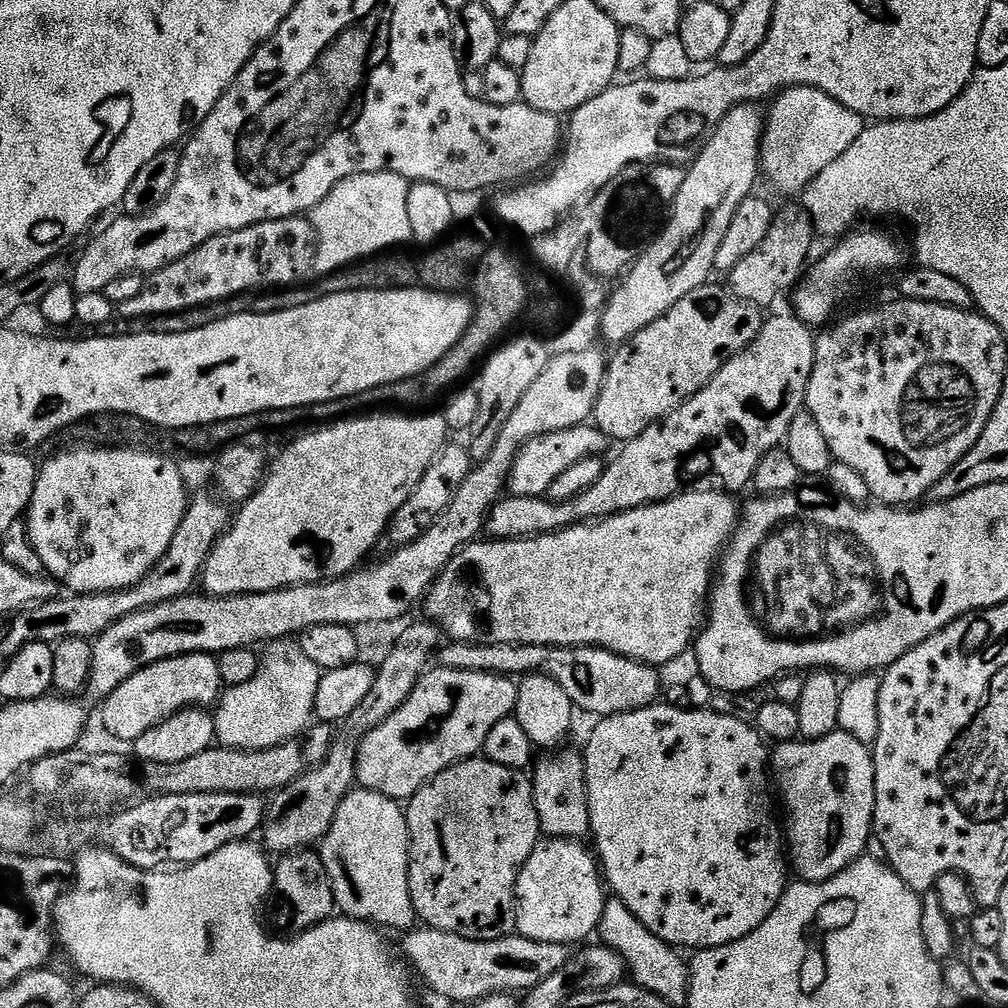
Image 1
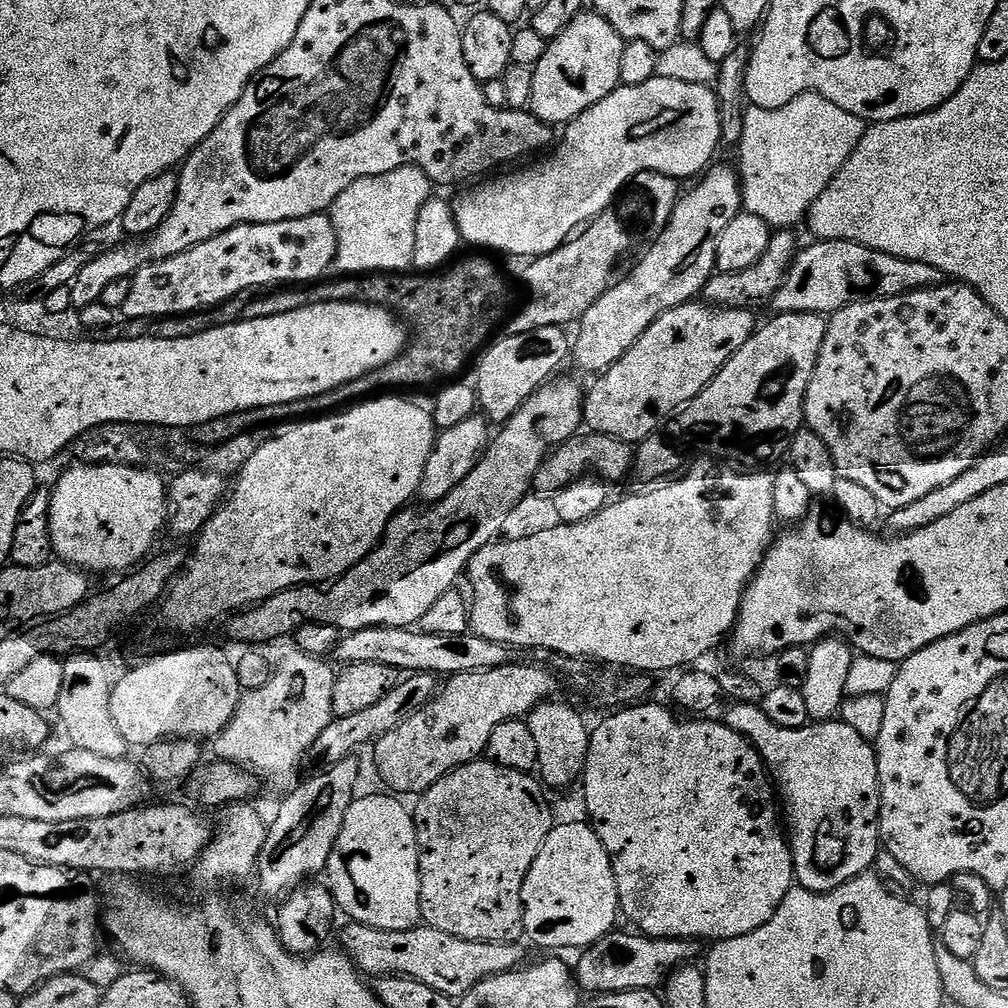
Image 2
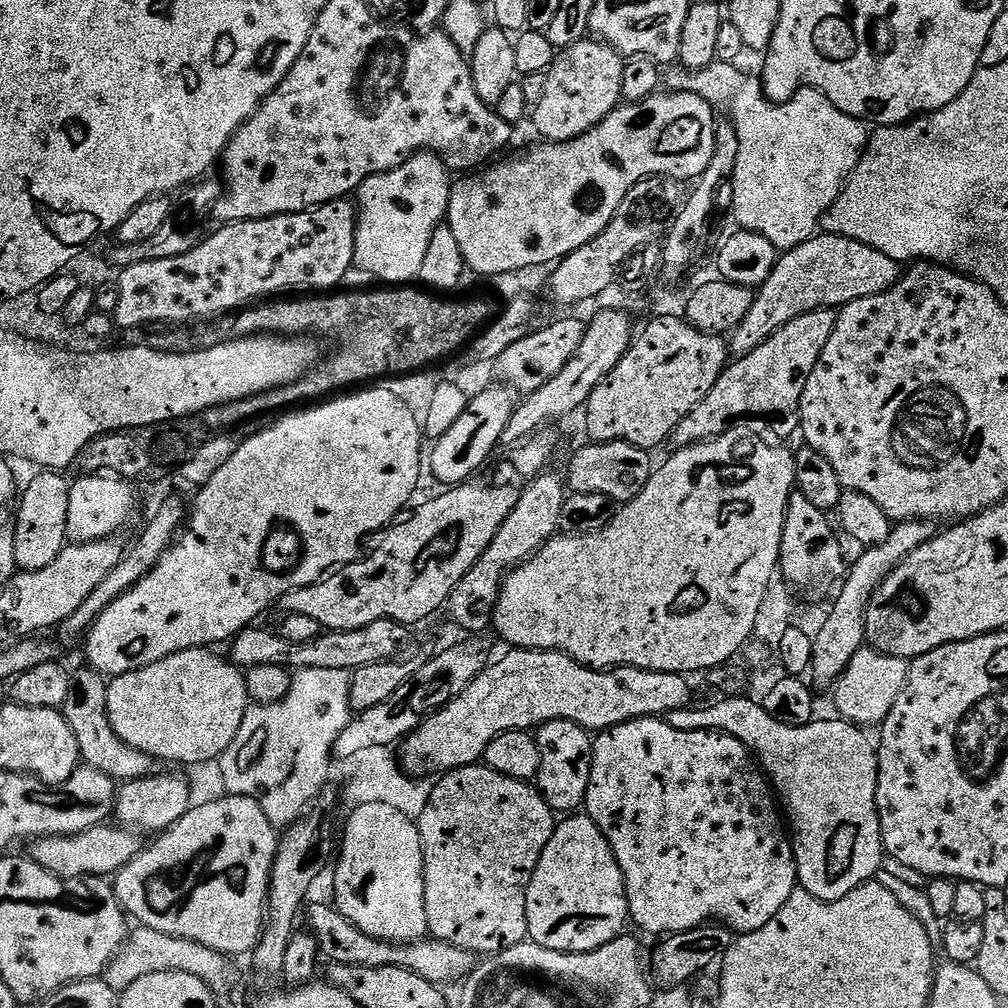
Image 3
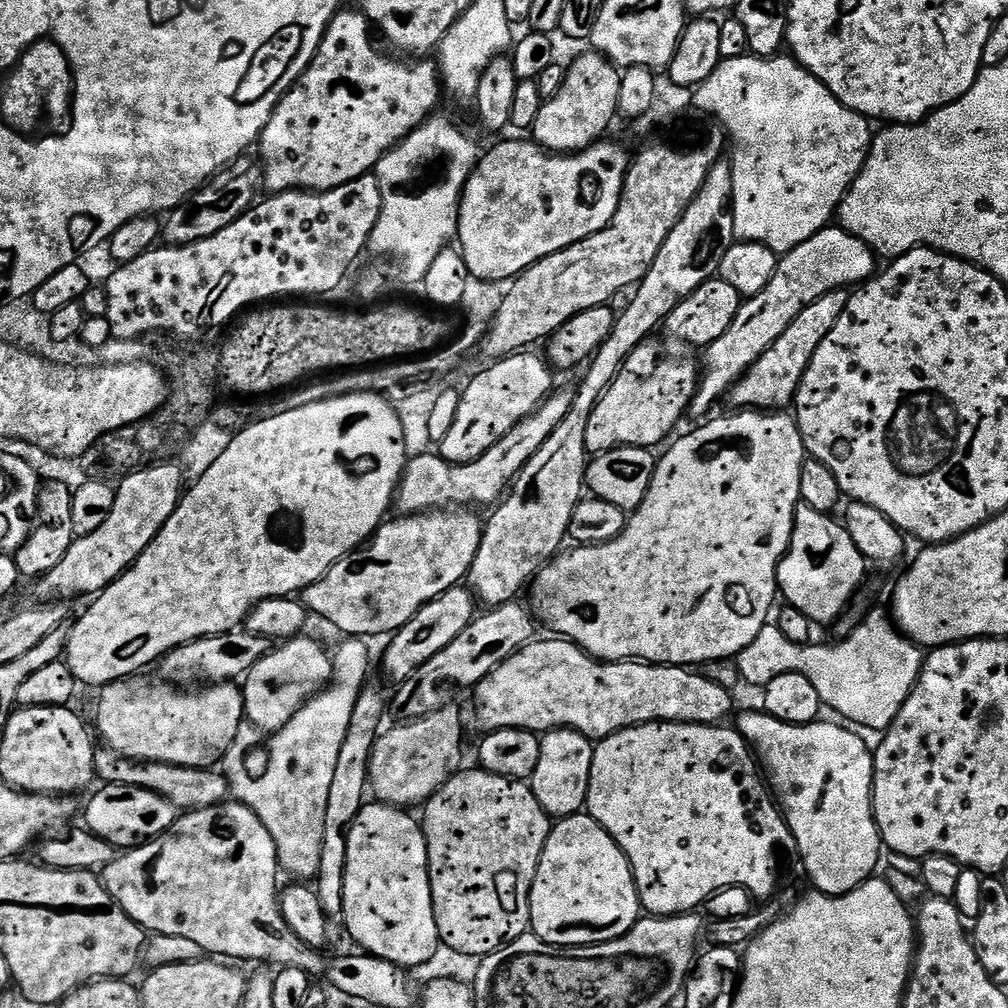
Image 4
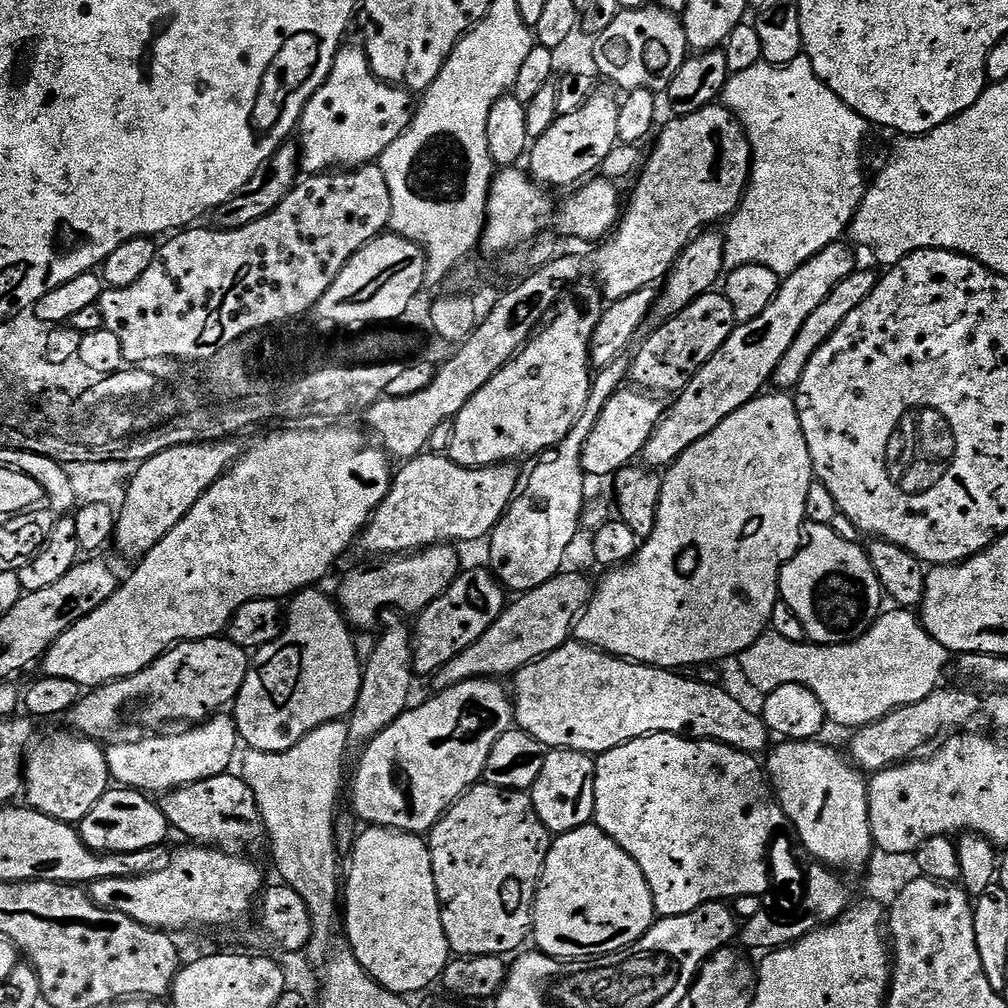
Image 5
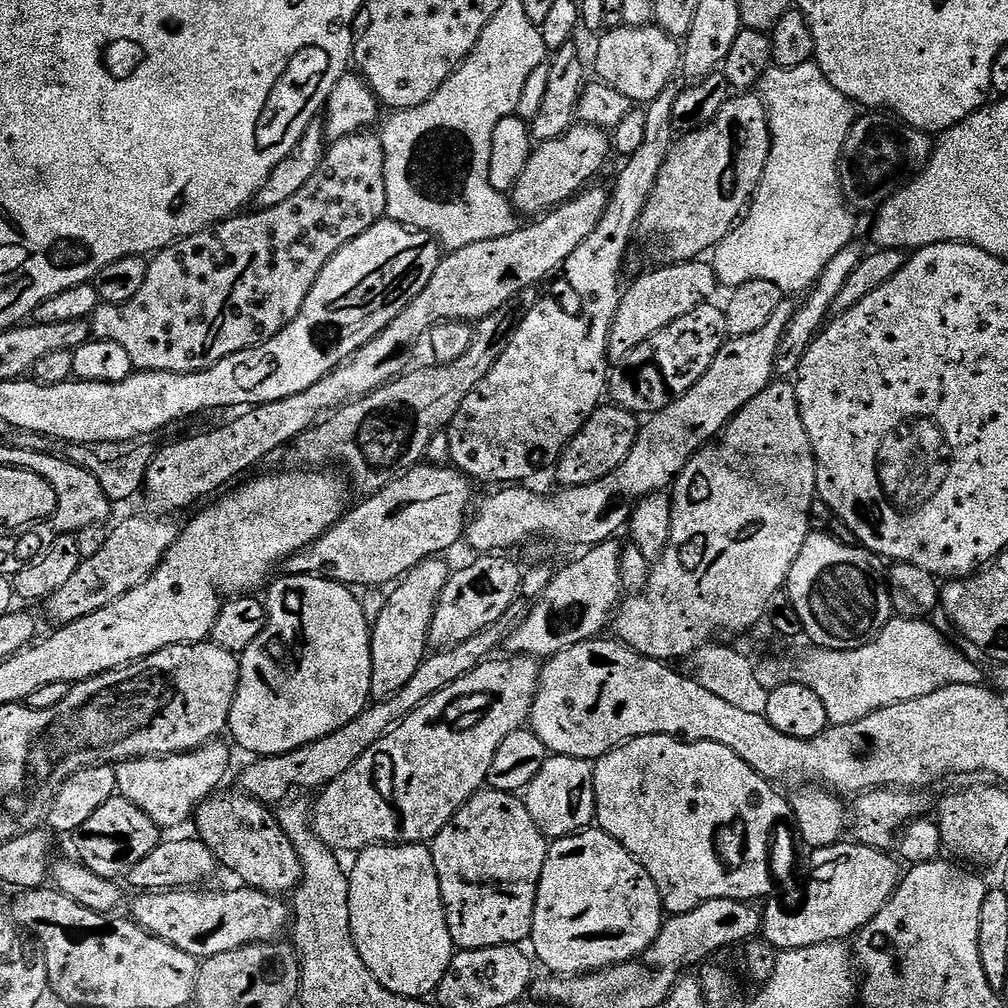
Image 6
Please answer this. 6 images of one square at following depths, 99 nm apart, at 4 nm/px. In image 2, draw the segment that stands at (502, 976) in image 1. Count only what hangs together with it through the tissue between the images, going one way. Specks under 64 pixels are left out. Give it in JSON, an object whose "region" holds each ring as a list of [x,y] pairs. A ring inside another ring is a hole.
{"region":[[[355,922],[345,925],[339,947],[357,972],[371,978],[409,976],[414,982],[422,982],[422,986],[430,986],[430,990],[438,990],[438,994],[453,998],[463,998],[485,976],[497,976],[521,967],[523,960],[520,959],[524,956],[516,942],[483,944],[454,938],[427,926],[410,930],[378,930]]]}

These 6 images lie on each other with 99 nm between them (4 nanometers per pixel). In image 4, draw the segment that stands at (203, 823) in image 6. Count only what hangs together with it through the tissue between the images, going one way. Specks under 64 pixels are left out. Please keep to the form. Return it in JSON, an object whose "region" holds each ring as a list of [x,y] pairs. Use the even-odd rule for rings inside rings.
{"region":[[[97,750],[94,754],[94,766],[97,777],[104,784],[134,786],[138,790],[150,790],[154,795],[162,797],[167,804],[184,814],[214,808],[225,803],[230,796],[227,778],[216,770],[127,760],[124,756],[119,756],[111,750]]]}

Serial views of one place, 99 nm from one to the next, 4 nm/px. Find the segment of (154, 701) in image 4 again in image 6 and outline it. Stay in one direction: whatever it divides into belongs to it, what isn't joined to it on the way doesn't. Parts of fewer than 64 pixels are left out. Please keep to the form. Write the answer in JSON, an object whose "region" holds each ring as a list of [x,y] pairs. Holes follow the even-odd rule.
{"region":[[[209,742],[193,752],[174,756],[146,756],[115,765],[116,791],[144,811],[161,830],[176,828],[193,819],[200,803],[221,787],[232,764],[232,752],[221,742]]]}

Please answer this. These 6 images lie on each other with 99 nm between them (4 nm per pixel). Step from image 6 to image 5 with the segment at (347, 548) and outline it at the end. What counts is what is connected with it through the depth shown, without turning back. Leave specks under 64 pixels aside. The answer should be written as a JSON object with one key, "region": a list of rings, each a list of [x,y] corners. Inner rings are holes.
{"region":[[[421,454],[399,467],[386,498],[358,537],[358,548],[360,544],[362,551],[376,556],[372,558],[411,554],[437,544],[483,541],[491,537],[522,484],[522,472],[520,476],[516,469],[519,467],[512,462],[491,464],[488,468],[463,468],[447,455]]]}

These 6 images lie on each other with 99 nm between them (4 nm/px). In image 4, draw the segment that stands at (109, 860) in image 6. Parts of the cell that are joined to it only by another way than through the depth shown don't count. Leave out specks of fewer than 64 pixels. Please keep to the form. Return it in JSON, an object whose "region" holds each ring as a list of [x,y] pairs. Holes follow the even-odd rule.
{"region":[[[104,784],[101,789],[101,792],[91,793],[92,801],[85,812],[83,809],[82,820],[84,816],[85,822],[88,823],[85,824],[87,831],[117,850],[127,850],[155,841],[164,833],[171,832],[173,824],[178,819],[177,809],[150,790],[138,790],[134,786],[117,784]]]}

